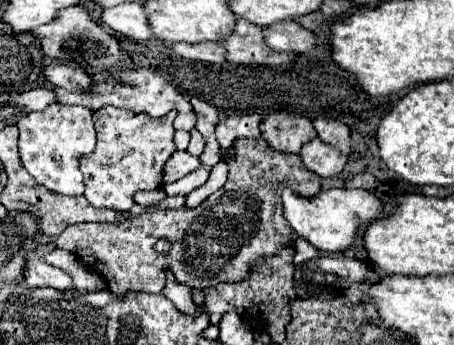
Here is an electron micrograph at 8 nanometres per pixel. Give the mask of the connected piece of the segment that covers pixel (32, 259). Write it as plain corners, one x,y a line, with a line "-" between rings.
29,252
29,256
25,256
25,280
23,282
29,288
47,288
47,286
57,288
57,290
73,288
73,282
71,282
69,274
65,274
59,268
49,266
35,252

